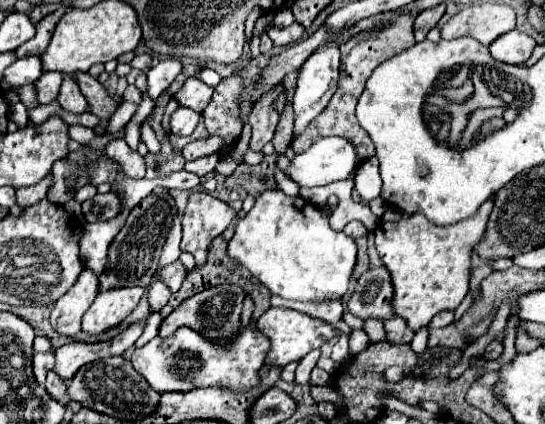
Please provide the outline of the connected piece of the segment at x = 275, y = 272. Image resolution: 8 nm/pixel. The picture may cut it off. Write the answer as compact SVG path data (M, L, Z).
M268 190L260 194L254 208L236 222L228 256L250 270L272 294L320 304L346 296L348 280L356 264L356 244L346 234L334 232L320 208L300 196L290 198L280 190Z

